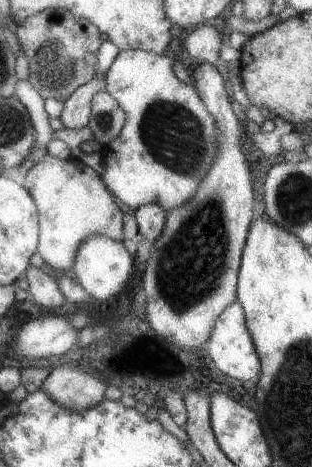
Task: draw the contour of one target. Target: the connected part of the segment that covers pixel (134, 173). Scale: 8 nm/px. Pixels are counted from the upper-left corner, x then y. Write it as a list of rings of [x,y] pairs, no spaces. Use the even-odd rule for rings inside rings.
[[[140,49],[120,51],[105,74],[108,94],[125,110],[127,119],[122,130],[101,150],[106,172],[102,180],[116,198],[138,210],[144,205],[160,205],[168,214],[196,194],[203,178],[217,157],[217,124],[192,84],[174,75],[176,61]]]

